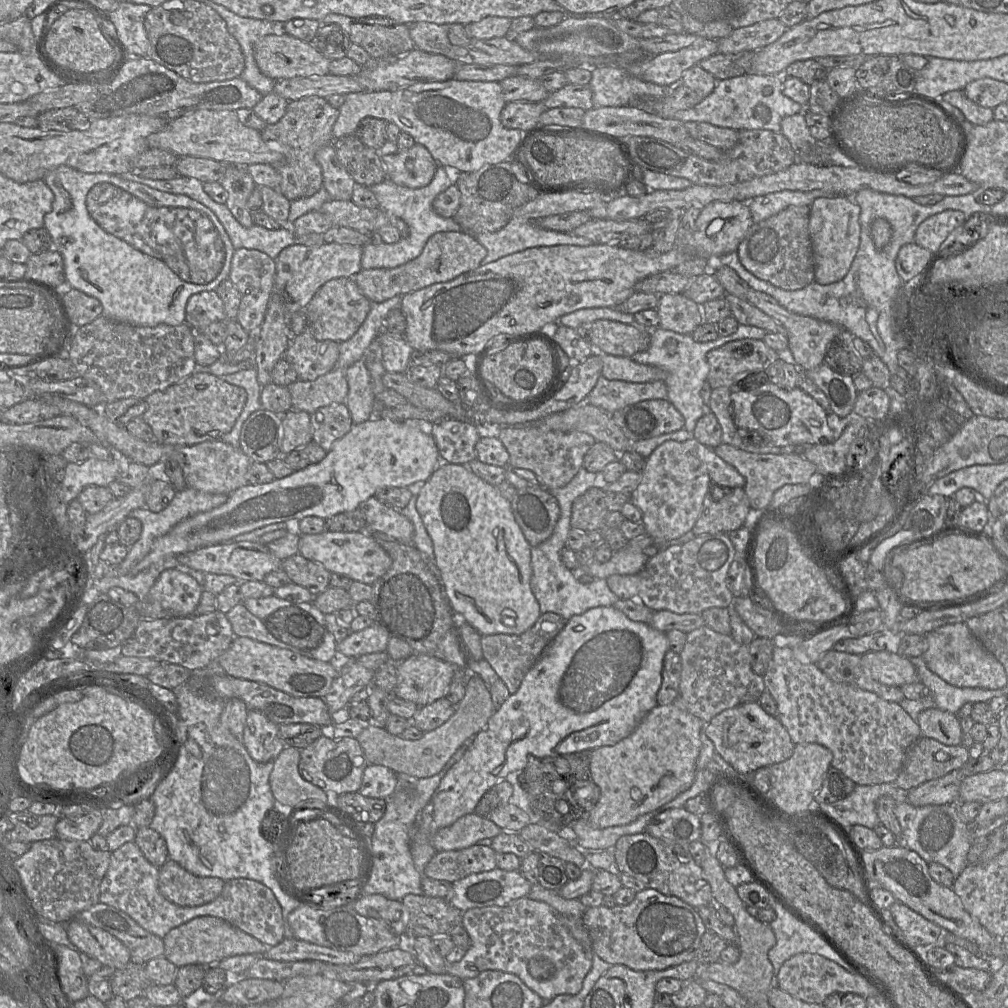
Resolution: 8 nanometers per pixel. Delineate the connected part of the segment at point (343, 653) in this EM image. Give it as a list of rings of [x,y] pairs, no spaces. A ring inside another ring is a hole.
[[[375,621],[361,631],[351,632],[344,640],[337,643],[337,652],[340,657],[352,659],[366,654],[385,652],[390,637],[389,630]]]

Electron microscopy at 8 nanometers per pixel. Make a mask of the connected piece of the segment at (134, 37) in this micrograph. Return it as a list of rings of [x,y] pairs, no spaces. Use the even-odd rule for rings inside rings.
[[[119,2],[108,12],[130,57],[147,57],[148,55],[149,39],[145,16],[150,9],[151,7],[145,4]]]

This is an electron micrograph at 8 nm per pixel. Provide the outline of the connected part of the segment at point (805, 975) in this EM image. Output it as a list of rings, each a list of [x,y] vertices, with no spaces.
[[[798,953],[787,959],[776,975],[775,984],[791,996],[810,1004],[823,1004],[829,995],[835,993],[854,993],[863,998],[880,995],[886,1002],[885,996],[863,977],[847,972],[832,960],[813,953]]]

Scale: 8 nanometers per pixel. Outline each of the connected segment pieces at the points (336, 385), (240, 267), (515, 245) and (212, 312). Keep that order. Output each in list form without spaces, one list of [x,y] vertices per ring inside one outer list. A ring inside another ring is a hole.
[[[338,367],[316,380],[297,380],[287,388],[291,394],[292,410],[309,414],[331,404],[345,403],[349,394],[346,370]]]
[[[246,248],[235,250],[228,279],[233,282],[241,295],[236,320],[250,335],[256,333],[264,321],[268,302],[275,286],[275,276],[275,260],[264,252]]]
[[[513,216],[500,230],[479,233],[473,236],[487,250],[487,255],[482,260],[482,265],[533,247],[556,245],[589,246],[594,244],[591,240],[581,236],[544,229],[538,226],[536,220],[518,219],[518,217]]]
[[[215,290],[193,294],[186,303],[185,323],[195,331],[200,331],[213,322],[226,320],[223,301]]]

